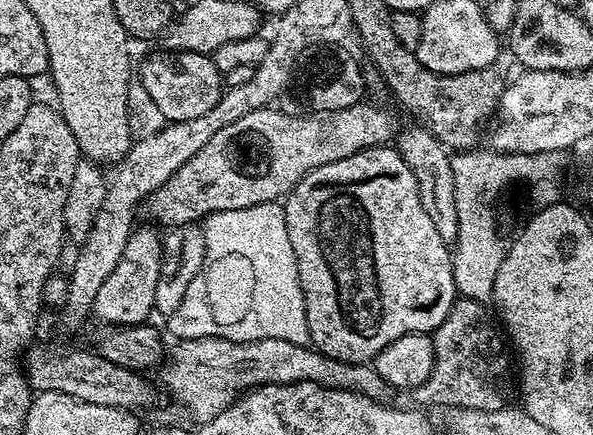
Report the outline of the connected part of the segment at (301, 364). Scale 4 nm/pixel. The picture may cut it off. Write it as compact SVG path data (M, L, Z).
M185 338L181 346L184 346L181 350L173 354L171 351L159 367L160 382L172 393L174 401L203 416L219 414L241 394L257 386L314 382L339 390L358 391L375 400L385 399L388 392L387 382L378 376L375 367L367 363L339 361L309 345L281 338L262 338L258 342L232 342L229 338Z

